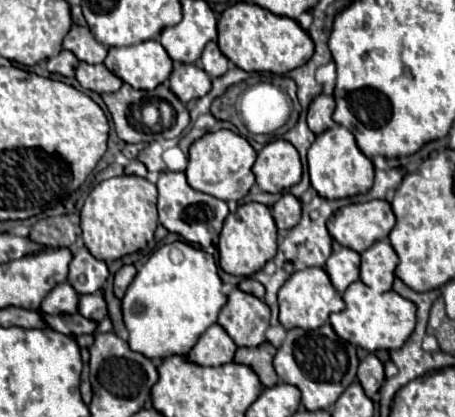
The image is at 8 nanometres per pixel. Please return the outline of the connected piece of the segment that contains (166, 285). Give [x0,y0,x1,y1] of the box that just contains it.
[123,242,227,358]

